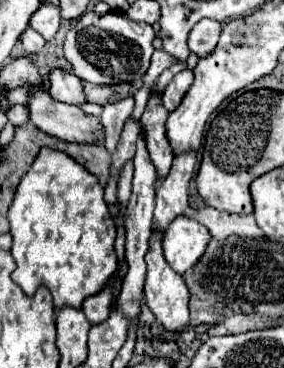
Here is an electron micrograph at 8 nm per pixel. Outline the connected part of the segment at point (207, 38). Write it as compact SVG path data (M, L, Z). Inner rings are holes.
M202 19L198 21L188 37L188 47L192 53L196 53L198 57L208 57L210 53L214 53L218 39L222 33L222 25L214 19Z

